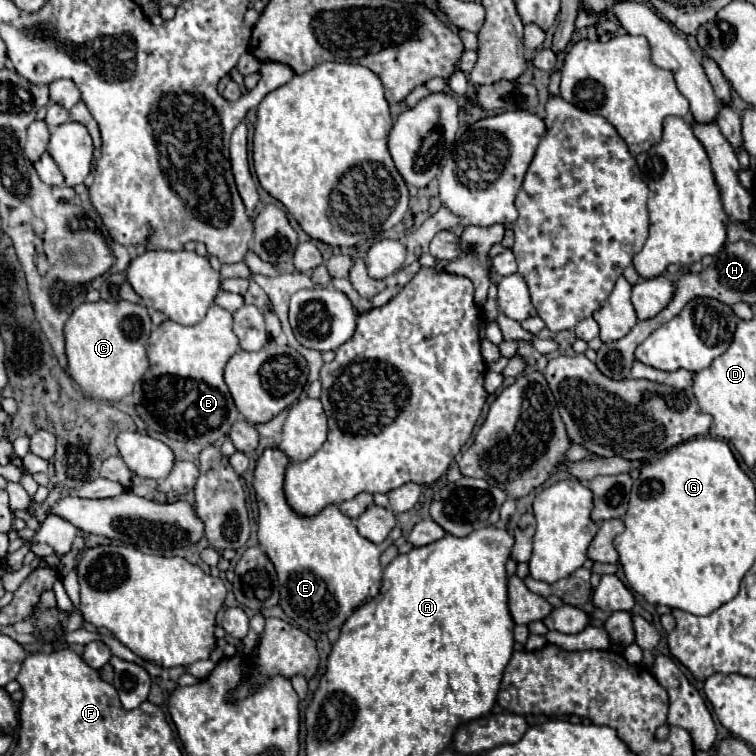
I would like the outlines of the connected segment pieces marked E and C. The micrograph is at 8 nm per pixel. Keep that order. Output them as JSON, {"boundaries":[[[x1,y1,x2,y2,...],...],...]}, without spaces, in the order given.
{"boundaries":[[[268,448,258,460,256,472,254,472,254,488,258,498,258,542,264,554,272,560,278,572,280,582,280,606,288,618,292,618,300,628,310,632,328,632,332,628,340,628,348,616,366,600,374,598,380,592,382,584,382,566,380,566,380,554,398,538,392,536,392,530,382,544,372,544,370,540,362,538,358,530,354,528,352,520,344,516,338,506,326,506,320,514,314,518,298,516,284,498,284,472,286,464,290,460,278,450]],[[84,302,66,322,66,354,72,380,92,398,118,402,128,396,148,370,146,340,152,332,152,320,142,304,120,302]]]}

